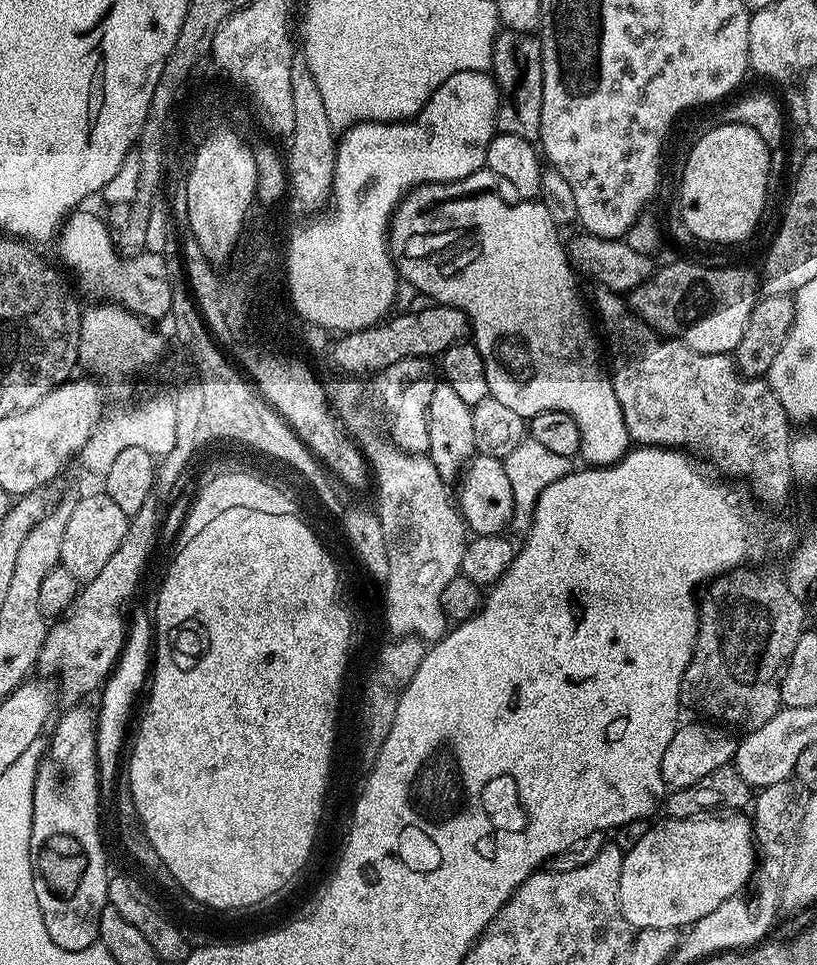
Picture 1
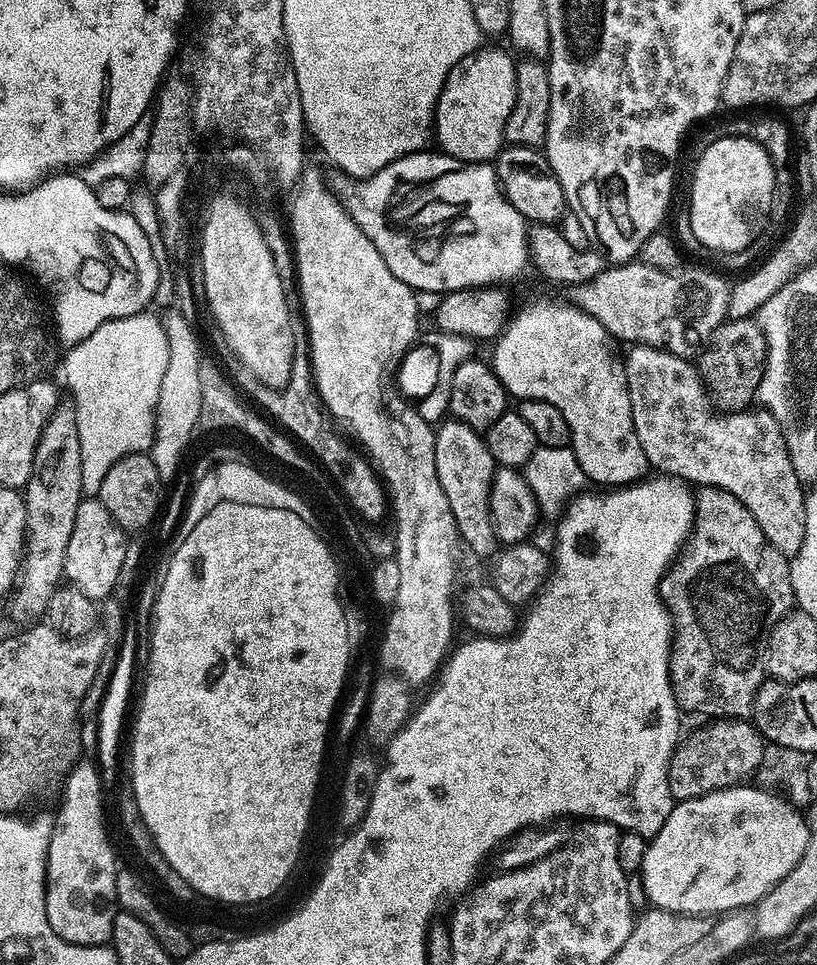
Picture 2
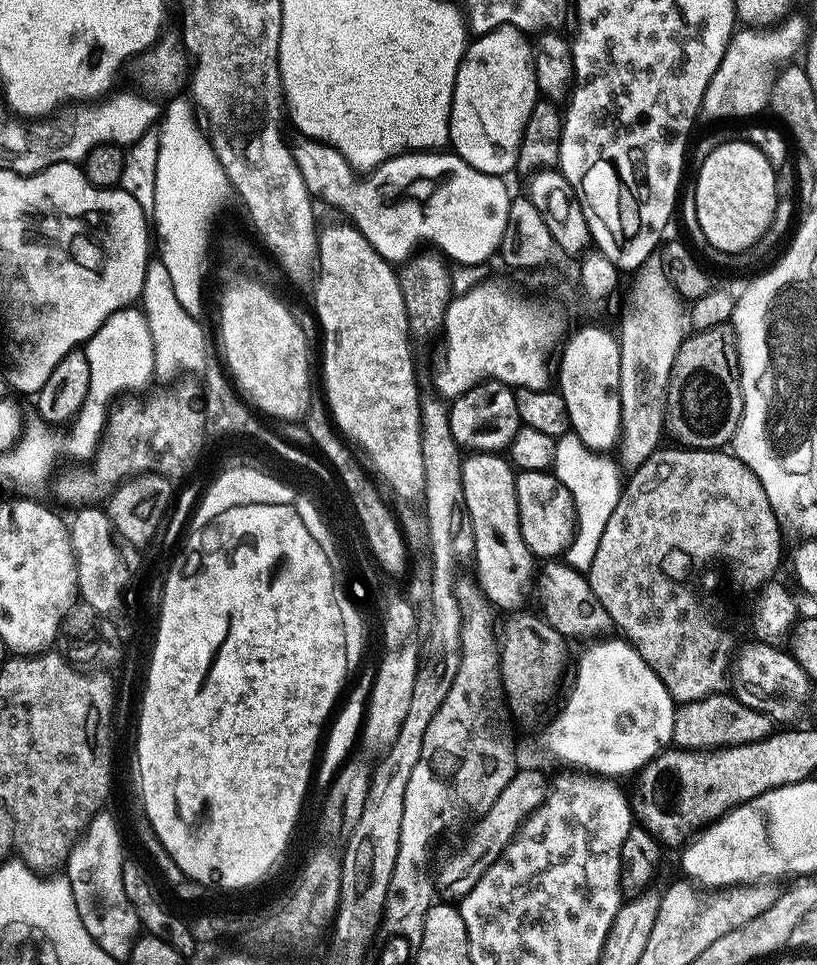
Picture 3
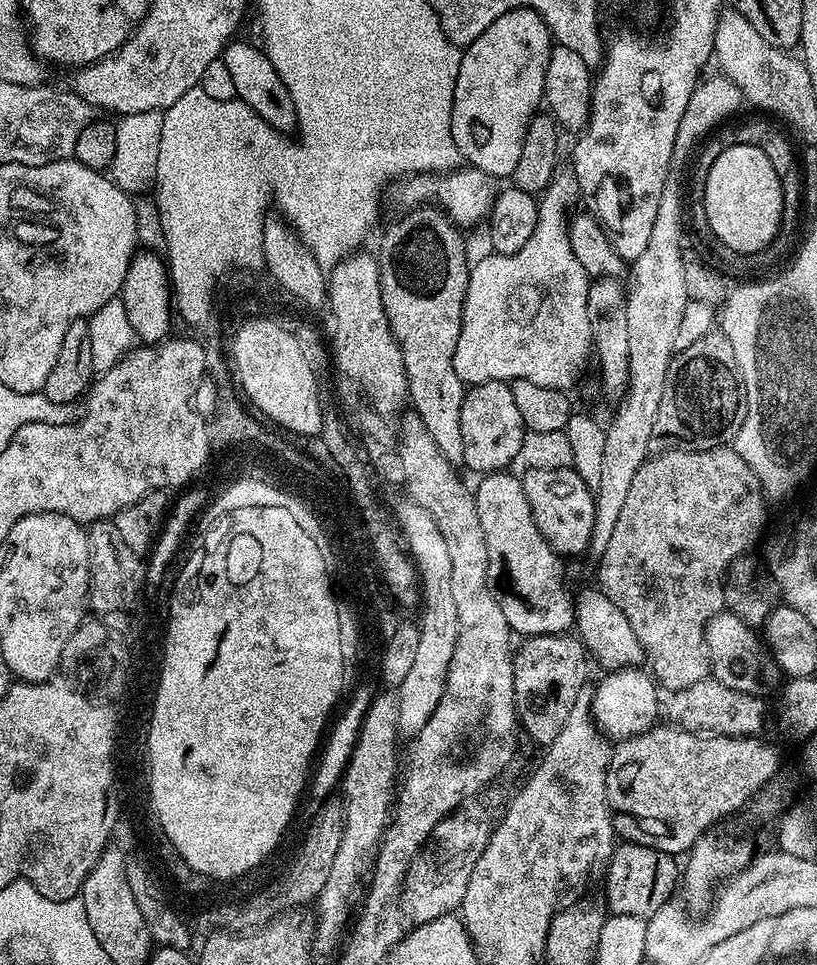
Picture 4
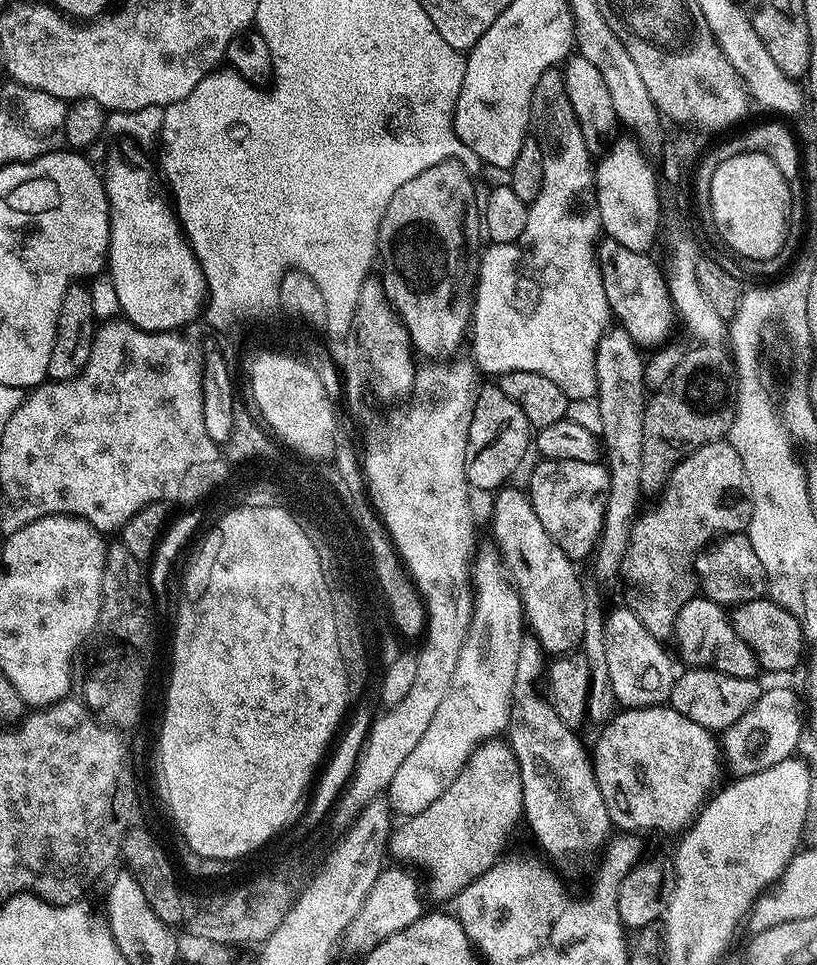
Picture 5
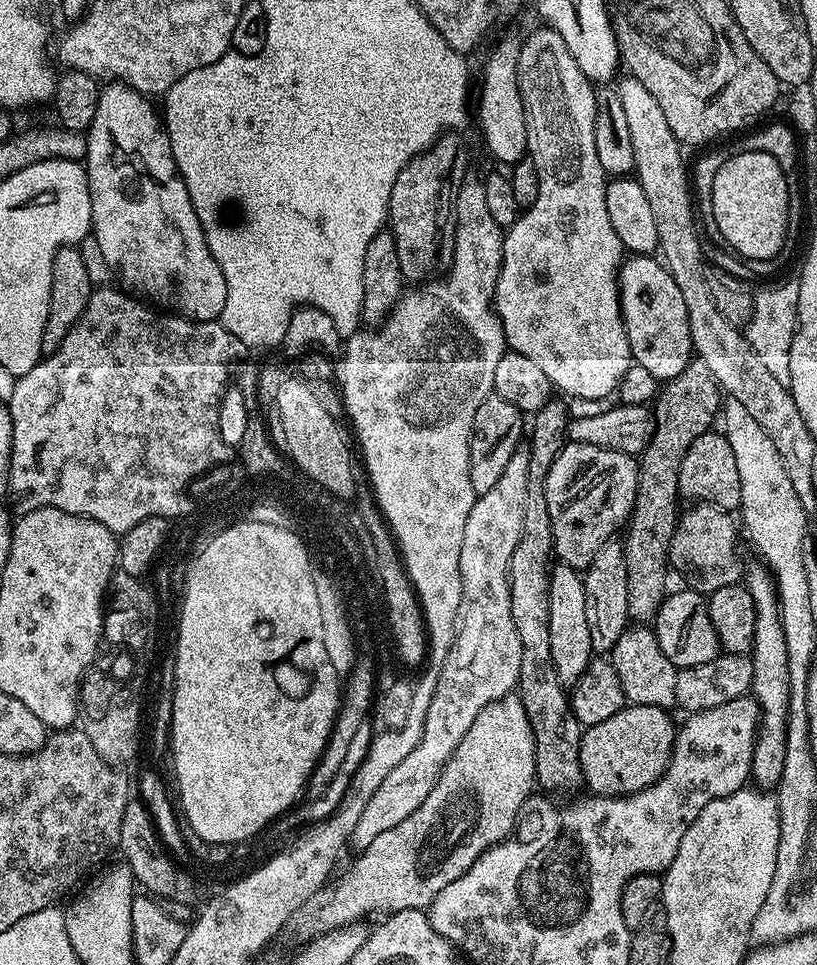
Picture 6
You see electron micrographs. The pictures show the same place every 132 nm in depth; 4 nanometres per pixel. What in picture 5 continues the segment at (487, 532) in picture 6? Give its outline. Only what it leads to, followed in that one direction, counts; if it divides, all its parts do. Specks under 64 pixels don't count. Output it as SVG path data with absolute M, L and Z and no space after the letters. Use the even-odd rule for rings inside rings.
M492 564L482 565L477 572L475 569L472 621L462 642L450 686L438 710L434 710L426 734L422 734L418 746L410 750L406 762L398 766L398 774L394 774L386 793L386 804L397 817L407 818L426 810L426 806L458 778L477 744L507 729L518 646L526 635L526 617L515 584L501 576Z

